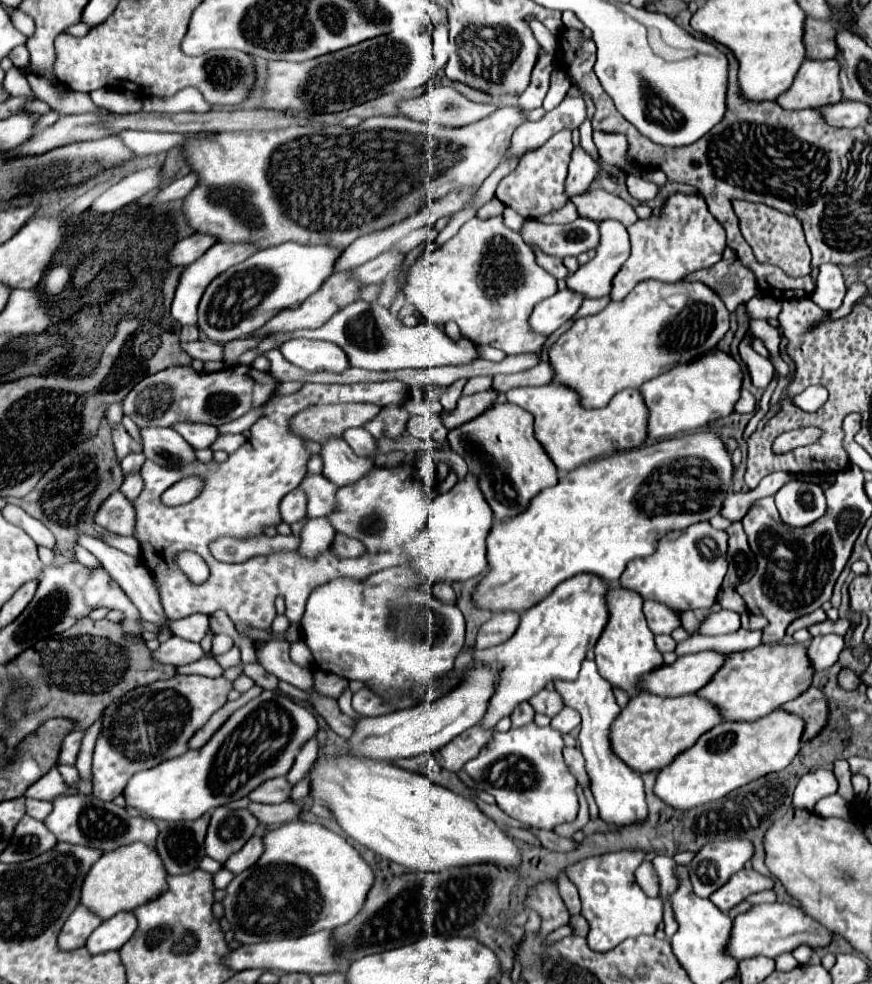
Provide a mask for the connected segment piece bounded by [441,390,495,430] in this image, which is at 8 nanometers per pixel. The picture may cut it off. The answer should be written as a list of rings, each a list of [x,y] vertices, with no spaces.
[[[485,390],[485,392],[473,394],[473,396],[461,396],[457,406],[451,412],[445,412],[445,410],[441,412],[443,426],[447,430],[453,430],[453,428],[473,420],[481,412],[485,412],[493,402],[495,402],[495,392],[493,390]]]

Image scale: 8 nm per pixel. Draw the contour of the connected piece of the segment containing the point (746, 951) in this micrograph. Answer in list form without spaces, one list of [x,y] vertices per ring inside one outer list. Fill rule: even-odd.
[[[777,902],[757,904],[733,920],[731,940],[727,940],[727,956],[735,956],[735,960],[739,962],[751,956],[761,956],[761,954],[769,958],[777,958],[783,952],[791,952],[799,944],[809,944],[811,948],[825,946],[829,938],[831,938],[831,932],[827,928],[811,920],[807,914],[803,914],[795,906],[777,904]]]

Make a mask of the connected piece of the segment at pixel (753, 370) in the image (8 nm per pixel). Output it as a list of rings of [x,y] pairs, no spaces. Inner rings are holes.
[[[751,332],[745,334],[743,342],[739,344],[739,354],[741,354],[741,360],[747,364],[747,370],[749,370],[749,376],[751,376],[751,382],[755,388],[767,388],[767,384],[771,382],[775,370],[773,370],[773,364],[759,356],[751,346],[749,346],[749,340],[751,340]]]

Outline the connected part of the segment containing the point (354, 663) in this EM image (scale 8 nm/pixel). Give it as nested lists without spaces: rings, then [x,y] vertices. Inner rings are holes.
[[[387,568],[371,574],[367,580],[361,582],[341,578],[315,588],[307,600],[307,608],[301,618],[303,640],[313,652],[315,666],[319,670],[325,668],[325,672],[345,676],[347,680],[357,678],[387,696],[397,696],[399,692],[419,684],[431,684],[437,676],[451,670],[455,656],[465,644],[463,614],[457,606],[447,606],[435,600],[425,590],[413,590],[411,588],[413,580],[415,580],[413,576],[411,578],[405,576],[405,568]],[[395,628],[401,634],[411,634],[413,638],[407,636],[397,640],[397,636],[393,636],[397,632]]]

